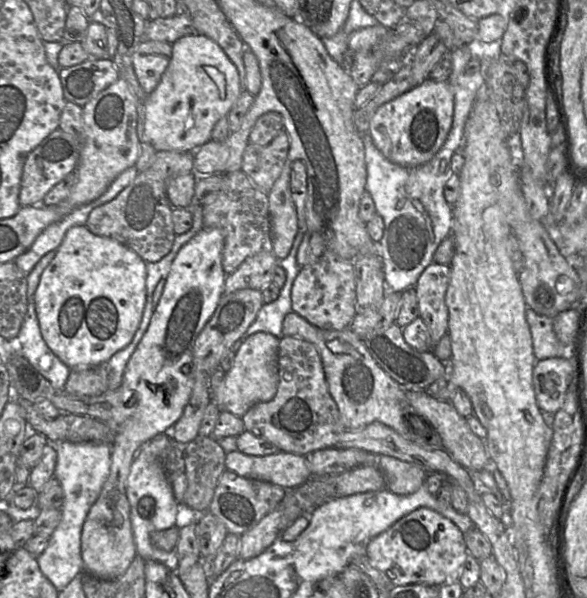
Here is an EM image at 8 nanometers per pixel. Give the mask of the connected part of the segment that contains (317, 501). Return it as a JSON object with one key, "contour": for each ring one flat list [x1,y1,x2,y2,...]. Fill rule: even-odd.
{"contour":[[377,465,358,466,342,473,314,476,303,484,287,490,280,504,267,514,255,527,240,536,239,558,243,560,257,557,270,547,284,529,290,526,300,515,308,515,323,503,358,493,375,492,386,488,386,479]]}

